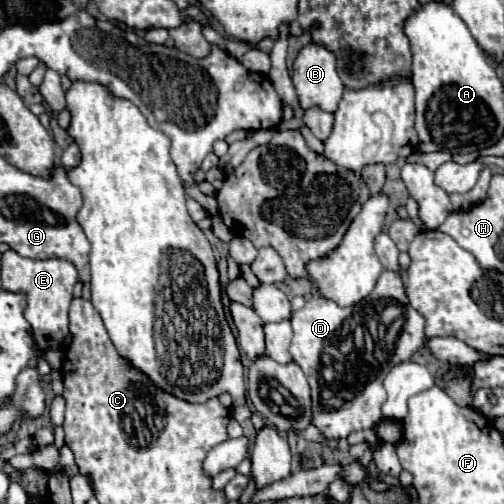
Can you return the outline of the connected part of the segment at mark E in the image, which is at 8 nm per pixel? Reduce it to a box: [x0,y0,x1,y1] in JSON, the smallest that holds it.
[2,250,78,352]

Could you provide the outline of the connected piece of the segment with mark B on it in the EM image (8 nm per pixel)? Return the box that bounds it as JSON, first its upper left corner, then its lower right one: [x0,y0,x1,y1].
[292,44,344,112]

